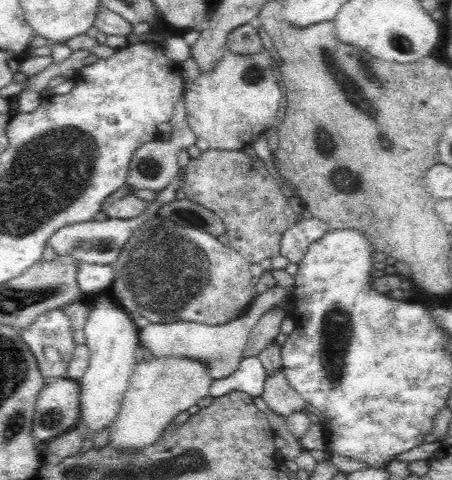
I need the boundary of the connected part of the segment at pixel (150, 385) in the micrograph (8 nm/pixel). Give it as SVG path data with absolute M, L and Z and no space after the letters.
M152 358L134 363L128 386L117 414L111 425L109 444L115 450L140 452L160 438L160 432L184 410L194 406L209 395L212 375L205 362L190 358Z

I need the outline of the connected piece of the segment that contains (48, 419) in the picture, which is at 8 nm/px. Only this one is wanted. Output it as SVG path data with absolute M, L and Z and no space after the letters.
M65 376L47 380L39 392L32 434L40 446L74 428L80 416L80 385Z

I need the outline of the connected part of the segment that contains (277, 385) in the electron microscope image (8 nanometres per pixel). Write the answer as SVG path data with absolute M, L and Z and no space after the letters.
M282 367L276 369L273 375L266 377L261 398L272 412L280 416L305 410L307 405L304 397L288 384Z

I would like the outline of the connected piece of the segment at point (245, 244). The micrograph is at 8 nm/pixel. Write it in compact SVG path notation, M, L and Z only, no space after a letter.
M209 150L203 152L201 156L196 156L196 159L191 159L185 171L181 188L185 198L212 210L222 220L229 238L228 244L248 260L248 263L259 263L265 258L279 254L283 232L297 224L301 216L292 210L289 198L284 195L281 186L276 183L257 156L245 155L243 151Z

